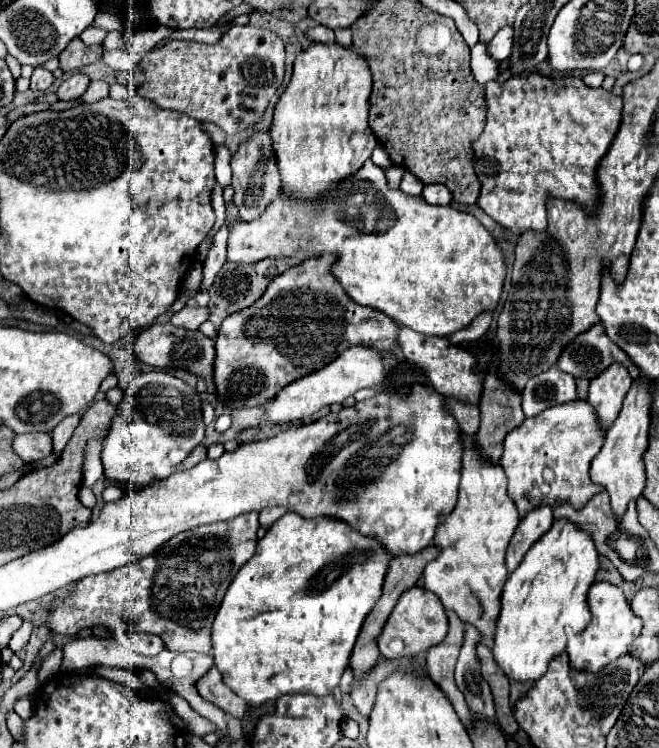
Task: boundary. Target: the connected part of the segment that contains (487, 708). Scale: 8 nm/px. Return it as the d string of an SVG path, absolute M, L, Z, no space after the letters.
M465 623L465 639L455 667L455 681L457 681L457 687L463 691L471 711L477 711L487 717L495 717L493 695L491 695L489 683L481 675L481 661L477 655L477 645L481 641L483 641L481 631L475 625Z

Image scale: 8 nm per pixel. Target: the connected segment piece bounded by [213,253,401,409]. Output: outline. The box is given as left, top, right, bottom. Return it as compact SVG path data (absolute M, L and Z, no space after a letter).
M335 253L311 257L291 269L287 269L283 275L275 277L273 283L267 287L263 299L255 303L249 309L243 309L235 315L229 315L225 323L219 329L219 335L215 339L215 363L213 363L213 375L215 375L215 389L217 389L217 401L225 405L233 405L237 409L243 407L259 407L271 401L279 389L283 389L287 383L293 383L295 379L301 379L313 371L319 371L319 367L329 365L337 359L347 347L363 345L367 349L375 349L379 353L397 353L399 351L399 325L383 315L377 309L361 307L357 305L343 289L337 277L333 275L333 265L337 261Z

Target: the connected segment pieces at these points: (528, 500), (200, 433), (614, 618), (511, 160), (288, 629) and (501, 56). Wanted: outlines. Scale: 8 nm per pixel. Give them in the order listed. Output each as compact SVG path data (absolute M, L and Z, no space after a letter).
M581 399L563 403L563 407L551 407L509 431L499 465L509 479L509 497L515 501L521 519L541 505L555 509L561 503L569 503L573 509L583 509L601 491L589 479L589 465L601 451L603 439L605 431L599 429L593 407Z
M151 371L135 377L125 393L111 431L103 441L101 461L109 480L147 487L175 473L202 442L205 434L201 418L203 401L191 385L167 371Z
M607 581L595 583L589 589L589 611L591 611L591 621L581 631L579 635L573 635L567 643L567 655L569 655L569 667L575 671L587 671L587 673L597 673L615 659L623 657L629 653L631 643L639 637L641 633L641 623L639 617L633 615L623 591Z
M531 73L523 79L507 79L503 85L489 81L485 89L487 123L481 137L475 141L475 171L481 181L481 195L477 205L493 217L501 227L515 235L525 231L547 229L547 201L567 199L577 203L587 215L595 215L601 203L601 191L597 183L597 169L607 155L615 131L621 125L623 99L605 89L591 89L581 77L565 75L559 79L547 79L539 73Z
M285 513L281 519L277 519L267 529L265 537L257 541L255 555L239 569L239 575L233 579L231 587L227 589L227 593L223 597L223 603L217 611L217 615L215 615L215 621L211 627L213 655L215 655L215 667L221 671L225 685L253 707L259 707L267 701L275 701L287 693L291 693L291 695L309 693L315 697L331 695L333 689L339 685L343 669L349 663L351 651L355 647L355 639L359 637L359 631L361 631L361 625L363 625L367 613L373 609L373 605L381 597L381 587L383 587L383 579L387 573L387 565L389 565L389 561L387 561L387 555L383 555L383 547L379 547L379 543L375 543L375 539L363 539L363 535L355 535L355 531L351 531L347 527L347 523L335 523L335 519L325 519L325 517L303 519L297 513Z
M503 27L487 43L489 57L493 57L495 61L505 61L511 55L511 43L513 43L513 29L511 27Z

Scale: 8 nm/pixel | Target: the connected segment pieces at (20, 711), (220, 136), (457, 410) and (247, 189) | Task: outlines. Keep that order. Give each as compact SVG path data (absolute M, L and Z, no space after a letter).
M23 697L15 703L15 713L21 717L21 719L29 719L33 715L33 701L29 697Z
M204 122L203 127L215 146L220 146L225 143L226 134L222 129L217 127L215 124Z
M445 397L445 407L447 411L457 419L459 427L467 433L477 433L479 429L479 407L471 405L471 403L461 403L457 397Z
M257 135L253 139L249 139L247 143L243 143L239 147L239 151L233 155L231 159L231 169L233 169L233 189L235 189L235 197L233 203L239 209L239 217L241 221L253 221L259 219L263 215L263 211L267 209L267 205L277 197L281 183L279 183L279 171L275 167L275 157L273 157L273 149L269 145L269 141L265 135Z

